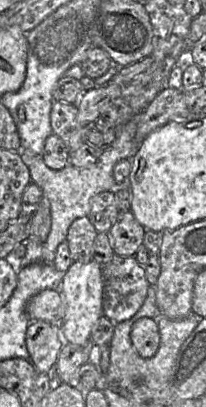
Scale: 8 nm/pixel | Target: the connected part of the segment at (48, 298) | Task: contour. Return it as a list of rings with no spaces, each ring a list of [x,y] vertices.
[[[60,289],[40,291],[27,304],[27,314],[31,321],[46,321],[59,328],[63,322],[64,311],[64,299]]]

